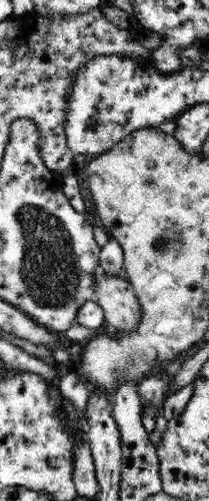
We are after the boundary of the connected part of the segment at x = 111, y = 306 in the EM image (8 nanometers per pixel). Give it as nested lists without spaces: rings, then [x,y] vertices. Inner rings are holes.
[[[99,267],[95,271],[95,303],[105,313],[105,325],[121,331],[133,331],[141,319],[139,299],[125,277],[107,277]]]

